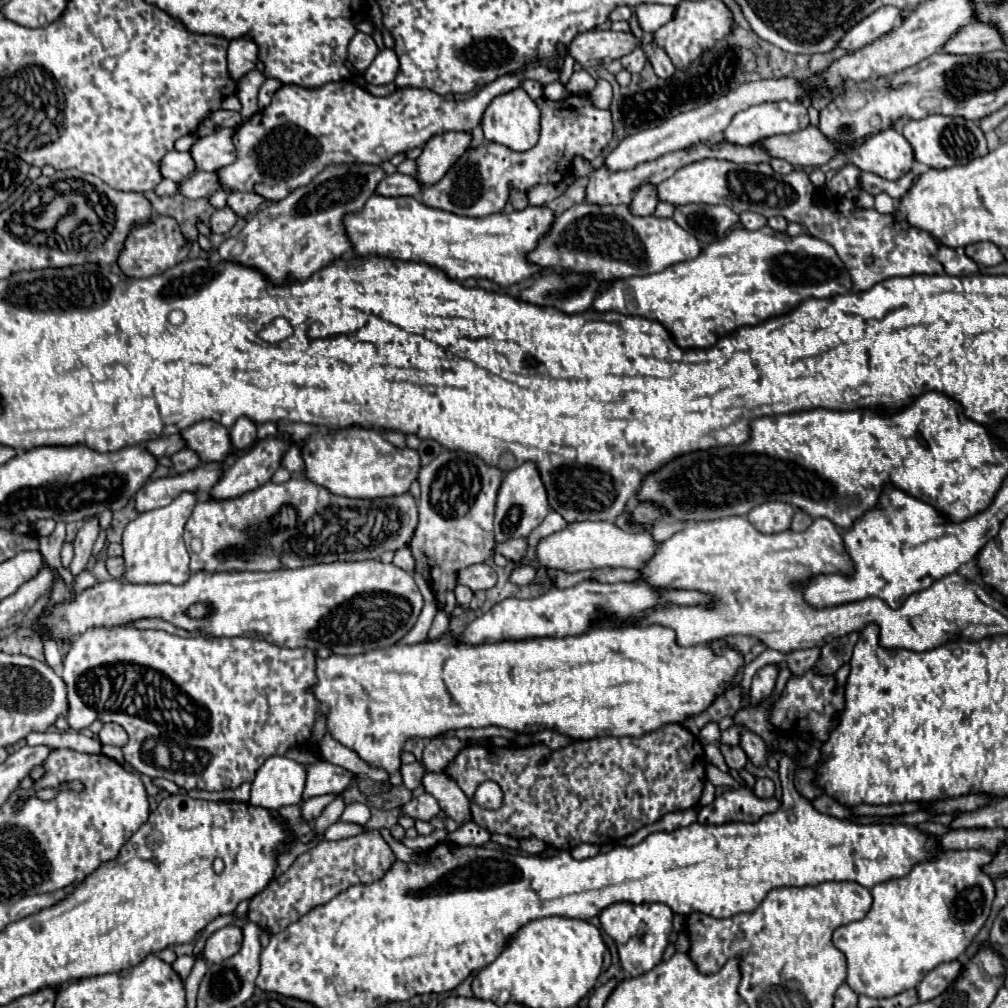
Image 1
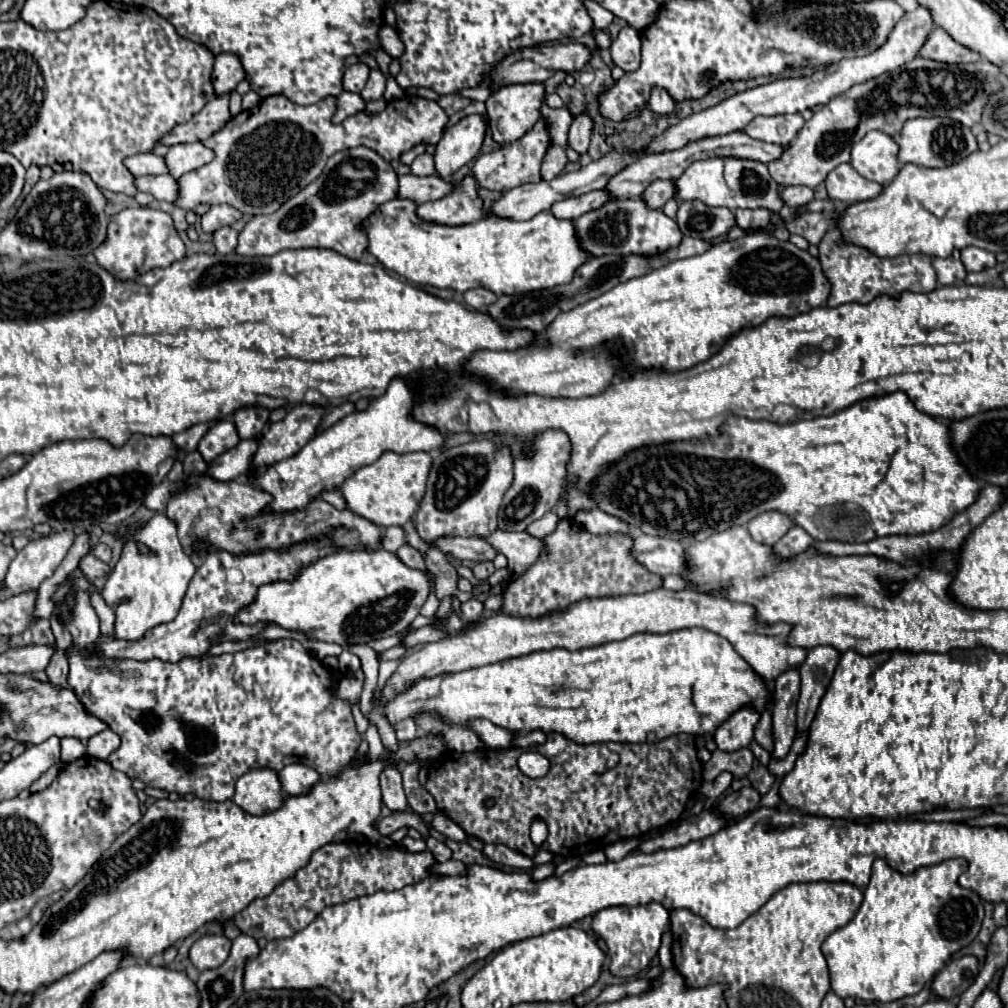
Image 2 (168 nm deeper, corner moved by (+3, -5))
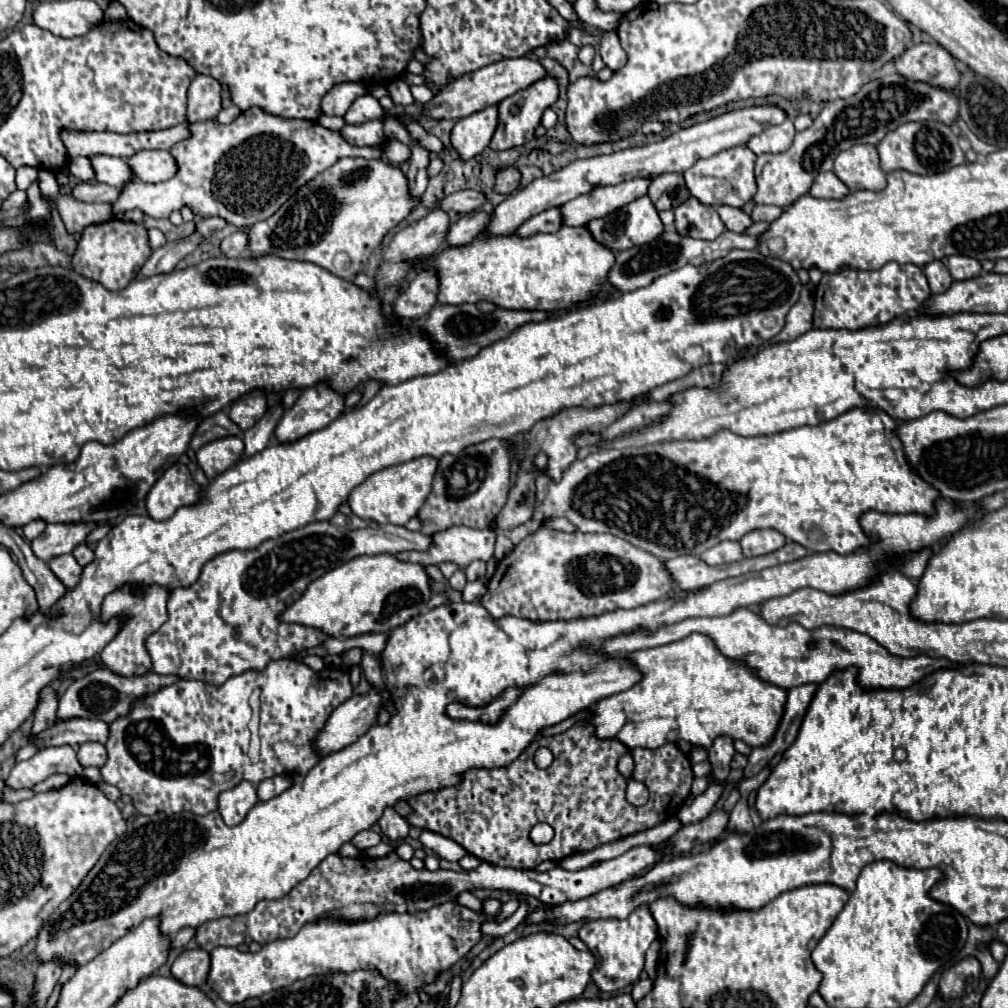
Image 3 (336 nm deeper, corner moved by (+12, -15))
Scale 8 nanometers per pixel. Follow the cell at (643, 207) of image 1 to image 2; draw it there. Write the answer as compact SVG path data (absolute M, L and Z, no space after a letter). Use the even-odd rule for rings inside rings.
M661 179L653 181L641 195L641 199L649 209L661 209L673 197L675 197L673 181L661 181Z

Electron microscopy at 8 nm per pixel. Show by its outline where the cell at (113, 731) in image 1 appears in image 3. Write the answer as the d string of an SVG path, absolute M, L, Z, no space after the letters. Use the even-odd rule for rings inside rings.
M84 743L78 749L78 761L82 767L102 767L106 763L106 747L102 743Z

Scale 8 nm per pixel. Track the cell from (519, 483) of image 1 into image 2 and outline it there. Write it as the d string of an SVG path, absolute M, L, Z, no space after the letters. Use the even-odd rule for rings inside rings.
M547 431L535 439L533 449L535 449L533 459L515 459L515 479L507 489L499 509L501 531L513 531L513 529L525 531L529 523L541 519L547 511L551 511L563 493L563 481L567 475L565 467L571 451L567 435L563 431Z

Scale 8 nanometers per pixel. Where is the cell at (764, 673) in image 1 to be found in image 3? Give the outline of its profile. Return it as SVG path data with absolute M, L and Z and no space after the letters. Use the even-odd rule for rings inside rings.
M722 735L718 739L714 739L712 747L710 747L710 753L708 753L708 759L714 767L714 775L716 779L728 779L730 775L730 761L734 757L734 745L732 745L732 739Z

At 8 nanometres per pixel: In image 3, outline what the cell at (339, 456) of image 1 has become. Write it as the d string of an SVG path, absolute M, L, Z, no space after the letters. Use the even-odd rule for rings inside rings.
M418 457L400 465L386 467L374 475L370 475L362 485L358 485L348 499L348 505L360 519L374 519L378 523L406 525L418 509L424 505L426 497L432 491L432 481L438 469L436 457Z

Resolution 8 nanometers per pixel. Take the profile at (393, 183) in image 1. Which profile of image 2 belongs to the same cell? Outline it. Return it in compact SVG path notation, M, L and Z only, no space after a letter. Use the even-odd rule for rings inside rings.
M403 175L403 177L399 177L399 191L397 191L399 199L409 199L409 201L421 205L425 201L439 199L447 193L451 193L451 183L441 177L435 177L435 175L429 175L429 177Z

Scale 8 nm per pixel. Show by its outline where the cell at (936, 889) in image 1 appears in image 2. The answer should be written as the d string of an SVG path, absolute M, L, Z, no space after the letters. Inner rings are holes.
M883 859L875 861L873 875L863 891L865 899L859 911L845 927L833 931L821 947L829 963L831 989L843 999L853 997L879 1003L889 1003L897 1001L899 997L919 993L919 989L923 989L923 985L929 983L959 949L967 947L977 937L985 917L983 899L975 891L957 883L965 869L965 859L951 859L933 867L923 867L911 875L901 875L893 871Z

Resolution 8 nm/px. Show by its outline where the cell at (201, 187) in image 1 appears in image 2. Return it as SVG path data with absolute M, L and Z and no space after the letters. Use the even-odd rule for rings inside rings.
M159 175L159 177L137 177L139 191L151 193L159 201L177 201L179 197L179 181L171 175Z

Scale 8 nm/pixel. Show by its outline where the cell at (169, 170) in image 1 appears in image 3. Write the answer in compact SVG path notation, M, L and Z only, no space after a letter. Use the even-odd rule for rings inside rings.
M92 155L90 163L96 173L96 181L100 181L100 183L106 183L112 187L122 187L122 183L126 183L126 179L134 179L134 175L130 175L130 169L126 167L126 161L120 157Z

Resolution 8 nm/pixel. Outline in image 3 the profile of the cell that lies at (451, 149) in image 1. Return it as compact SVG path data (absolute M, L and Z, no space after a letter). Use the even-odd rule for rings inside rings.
M498 105L462 117L452 129L452 145L458 151L458 155L462 159L480 155L490 145L496 125L498 125Z

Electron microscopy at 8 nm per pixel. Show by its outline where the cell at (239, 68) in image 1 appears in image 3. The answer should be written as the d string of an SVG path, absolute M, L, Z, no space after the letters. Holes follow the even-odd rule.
M196 75L188 87L186 121L198 123L214 119L222 109L220 93L222 89L216 79L210 79L210 75Z

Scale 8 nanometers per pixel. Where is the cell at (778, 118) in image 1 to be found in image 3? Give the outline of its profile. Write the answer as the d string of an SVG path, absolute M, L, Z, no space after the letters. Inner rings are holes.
M784 119L784 123L780 125L774 125L770 129L766 129L764 133L752 137L748 141L748 147L756 153L756 155L762 155L762 153L782 153L790 147L794 139L794 125L790 119Z

